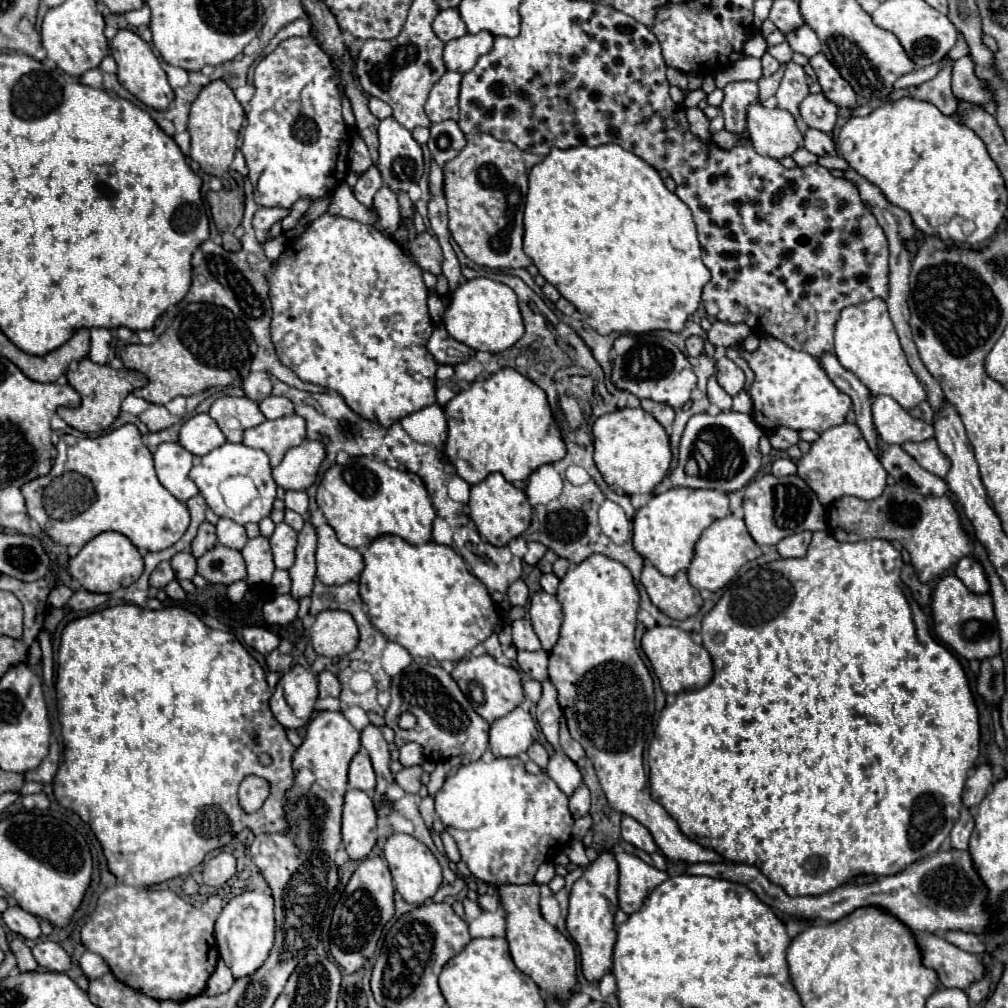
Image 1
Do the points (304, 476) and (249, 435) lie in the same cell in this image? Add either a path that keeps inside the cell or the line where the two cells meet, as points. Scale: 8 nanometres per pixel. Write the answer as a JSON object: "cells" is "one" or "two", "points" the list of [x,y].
{"cells":"two","points":[[273,469],[280,464],[284,454],[290,448],[299,446],[309,437]]}

